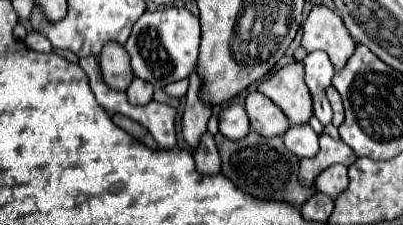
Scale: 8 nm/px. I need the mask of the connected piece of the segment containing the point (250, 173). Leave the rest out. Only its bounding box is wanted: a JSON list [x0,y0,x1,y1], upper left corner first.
[215,131,315,207]

